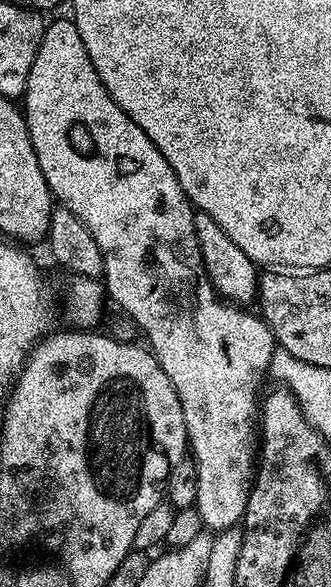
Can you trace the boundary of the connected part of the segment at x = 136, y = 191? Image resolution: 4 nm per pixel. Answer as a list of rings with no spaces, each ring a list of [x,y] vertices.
[[[49,19],[45,23],[42,42],[38,46],[38,54],[34,58],[34,66],[30,66],[30,78],[26,82],[26,90],[22,97],[22,111],[30,134],[30,142],[34,146],[34,154],[38,154],[38,166],[42,166],[42,174],[46,178],[53,197],[58,201],[59,207],[70,210],[70,214],[77,216],[81,220],[82,226],[86,226],[90,230],[90,234],[94,234],[94,242],[98,242],[98,250],[102,250],[104,259],[102,283],[111,303],[113,300],[144,331],[144,336],[148,339],[147,347],[155,356],[158,366],[162,366],[166,378],[170,378],[170,382],[178,394],[178,402],[182,406],[182,418],[186,422],[190,459],[195,464],[198,474],[198,494],[194,507],[198,510],[205,529],[219,534],[225,532],[227,528],[237,527],[243,521],[246,502],[250,498],[252,481],[258,467],[260,383],[263,382],[264,376],[266,380],[269,375],[268,367],[272,361],[272,355],[278,350],[276,340],[272,337],[272,331],[268,329],[268,323],[247,307],[225,302],[212,285],[212,279],[204,270],[204,255],[198,246],[198,234],[194,230],[196,212],[189,202],[187,194],[182,190],[174,170],[170,170],[170,162],[166,162],[166,158],[162,158],[158,146],[154,146],[154,142],[150,142],[150,138],[146,138],[146,134],[125,114],[122,106],[118,106],[118,102],[114,102],[114,98],[110,98],[106,86],[102,86],[102,78],[98,78],[98,70],[94,70],[94,62],[90,62],[90,54],[86,54],[86,46],[82,46],[82,38],[71,19]]]

